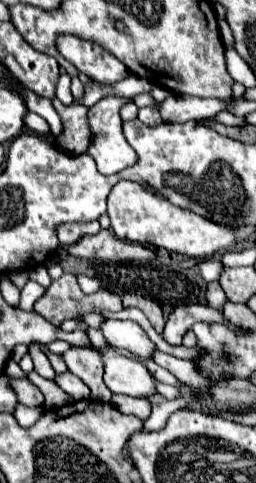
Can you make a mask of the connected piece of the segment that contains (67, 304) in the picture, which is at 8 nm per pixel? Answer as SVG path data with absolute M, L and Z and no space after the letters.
M71 273L53 281L41 301L35 303L35 311L55 327L61 327L65 319L81 319L87 313L118 312L122 309L120 296L109 289L83 295L75 283L75 275Z

